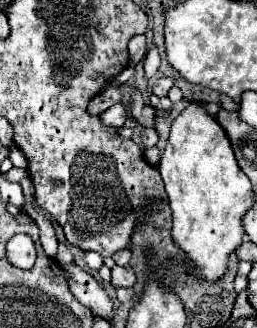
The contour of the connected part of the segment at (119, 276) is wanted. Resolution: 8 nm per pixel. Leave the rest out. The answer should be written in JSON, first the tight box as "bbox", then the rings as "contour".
{"bbox":[110,266,136,288],"contour":[[[114,266],[112,268],[112,282],[110,284],[114,288],[120,288],[120,286],[130,288],[130,286],[134,286],[134,282],[136,282],[136,274],[130,266]]]}

